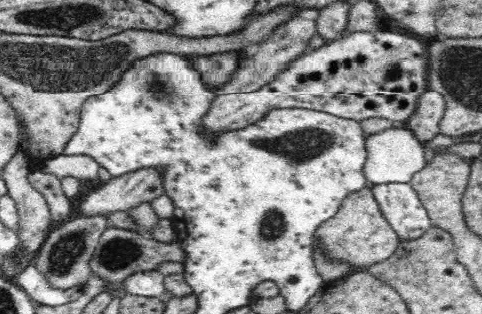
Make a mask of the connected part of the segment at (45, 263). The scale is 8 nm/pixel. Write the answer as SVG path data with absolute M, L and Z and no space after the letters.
M107 214L80 216L50 229L44 245L33 258L33 265L48 278L48 285L61 290L83 287L93 276L89 261L99 244L100 236L106 229L107 217Z

